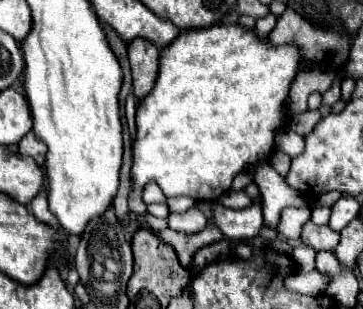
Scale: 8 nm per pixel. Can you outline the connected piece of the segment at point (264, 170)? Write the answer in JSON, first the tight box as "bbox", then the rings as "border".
{"bbox":[254,165,306,229],"border":[[[270,165],[258,167],[254,181],[262,193],[262,209],[264,209],[264,227],[278,229],[282,209],[290,205],[306,207],[306,199],[294,191],[282,175],[278,175]]]}

